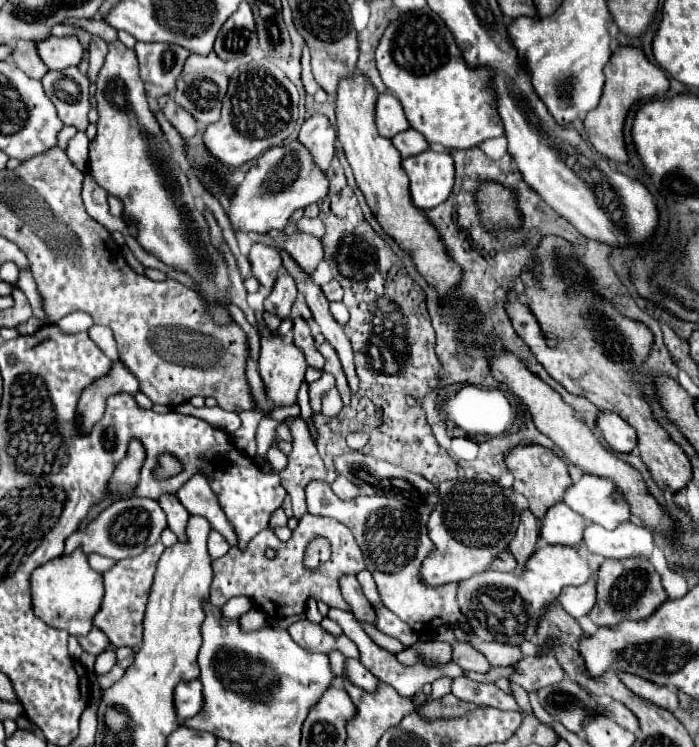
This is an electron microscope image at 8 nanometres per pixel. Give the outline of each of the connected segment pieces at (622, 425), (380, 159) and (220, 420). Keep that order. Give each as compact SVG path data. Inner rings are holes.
M601 412L597 424L599 424L601 432L603 432L605 442L615 452L629 454L637 446L637 434L635 434L635 430L625 420L621 420L617 414L613 414L613 412Z
M361 72L339 80L337 98L335 98L339 140L353 168L357 186L365 194L365 200L371 206L383 230L389 236L393 236L403 250L411 252L417 270L425 276L429 284L437 288L437 292L441 292L441 296L445 296L449 290L453 290L459 284L461 270L453 264L453 260L449 260L449 256L445 256L445 246L441 244L441 236L437 236L437 230L429 226L425 214L413 208L413 202L409 200L409 180L405 172L401 172L401 154L393 146L393 142L379 136L375 128L377 96L379 94L373 88L371 80L365 78Z
M185 402L185 404L177 406L177 410L179 410L181 414L193 414L193 416L197 416L197 418L205 418L209 424L213 424L215 428L221 428L221 430L225 430L225 432L235 432L235 430L241 426L241 420L239 420L237 414L227 412L227 410L219 408L219 406L215 406L215 408L207 408L207 406L195 408L195 406L191 406L189 402Z

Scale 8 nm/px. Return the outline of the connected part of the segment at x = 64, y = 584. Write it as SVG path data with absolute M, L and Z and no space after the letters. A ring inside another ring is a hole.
M75 552L73 556L63 556L63 560L51 560L43 564L31 576L33 588L33 608L45 624L61 628L71 636L87 636L93 628L93 616L101 608L103 600L103 576L95 572L87 556L83 552Z

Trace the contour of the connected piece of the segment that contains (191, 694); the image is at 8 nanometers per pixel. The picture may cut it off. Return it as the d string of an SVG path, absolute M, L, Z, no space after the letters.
M191 680L177 686L175 692L177 714L181 720L197 716L203 710L203 686L201 680Z

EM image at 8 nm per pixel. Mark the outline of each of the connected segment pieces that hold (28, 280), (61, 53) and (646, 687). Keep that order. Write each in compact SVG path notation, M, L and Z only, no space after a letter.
M19 270L17 286L21 288L21 290L27 296L27 299L32 307L33 315L40 320L44 320L41 321L43 324L48 324L49 322L45 316L39 293L37 292L36 282L30 270Z
M51 36L49 40L37 44L37 54L49 70L65 70L81 62L83 48L77 36L67 36L67 38Z
M619 672L619 678L621 682L637 696L665 708L665 710L675 710L679 706L679 700L677 700L677 694L675 690L667 688L667 686L659 686L659 684L653 684L651 680L645 680L637 674L627 674L627 672Z

